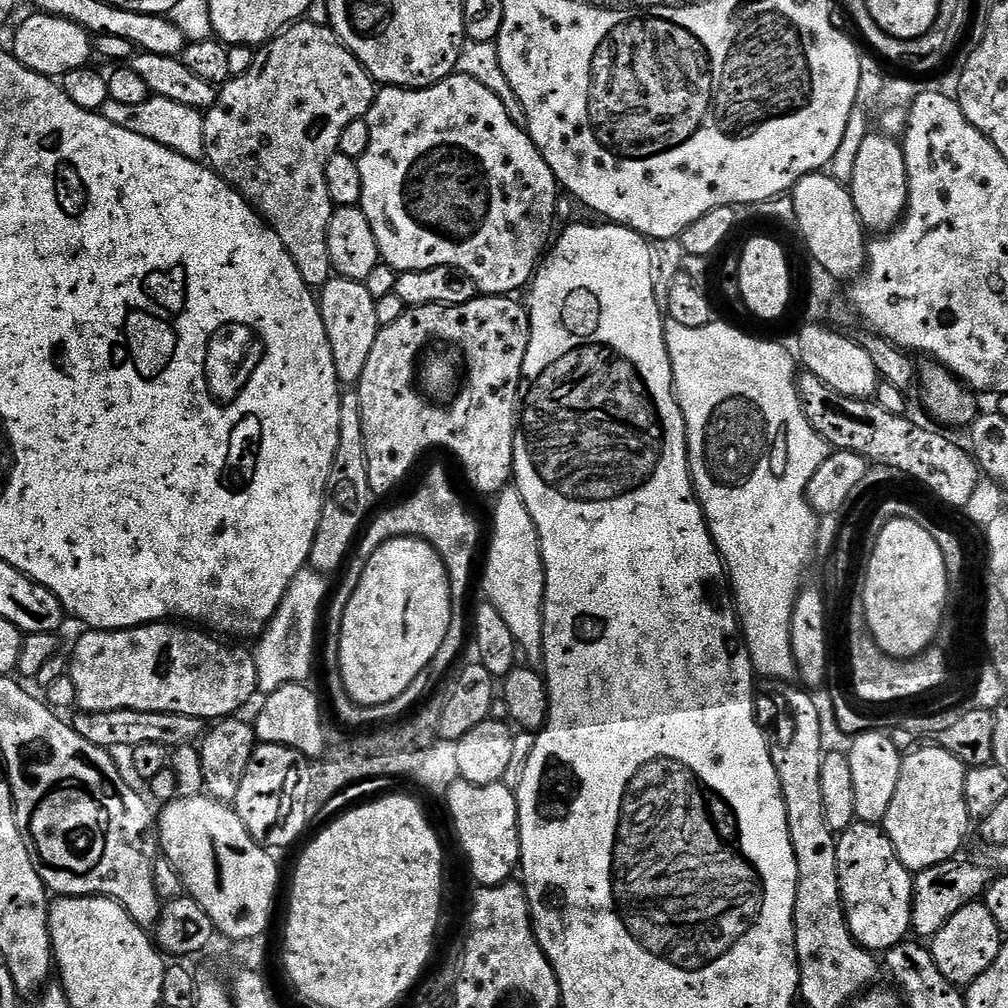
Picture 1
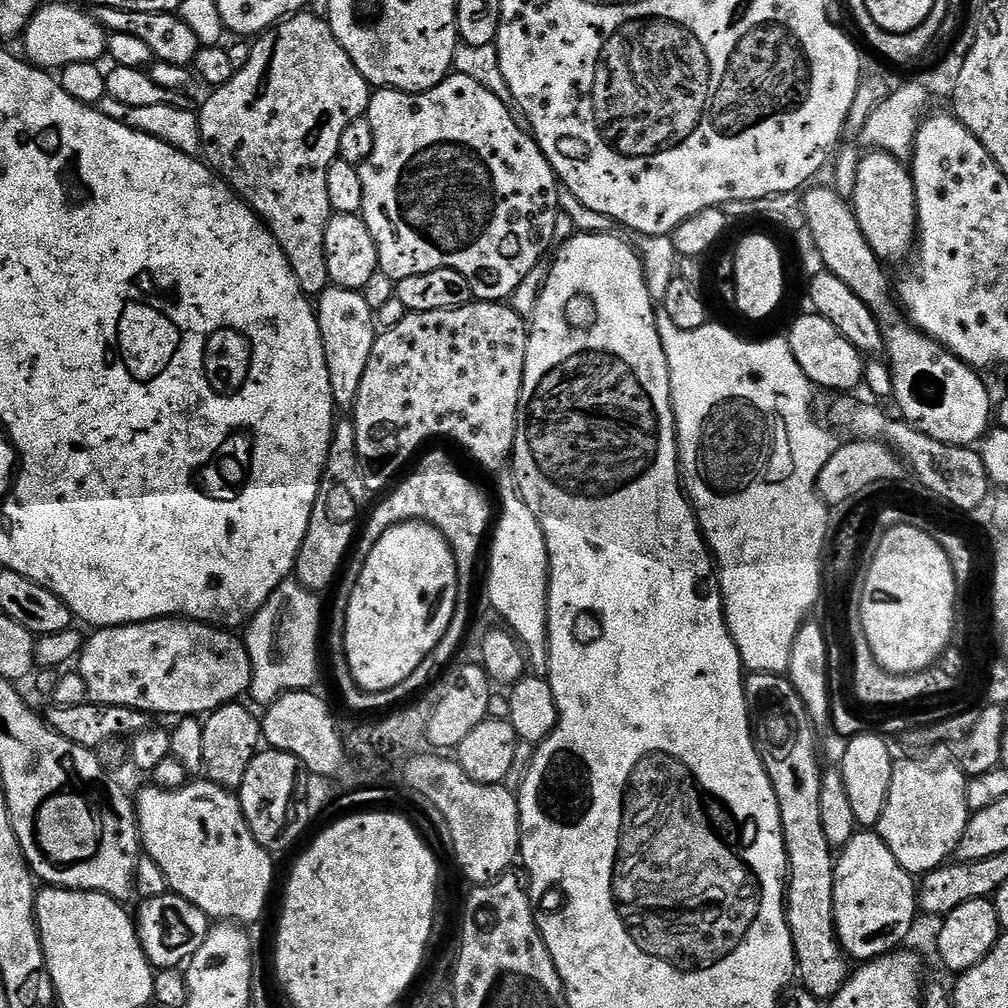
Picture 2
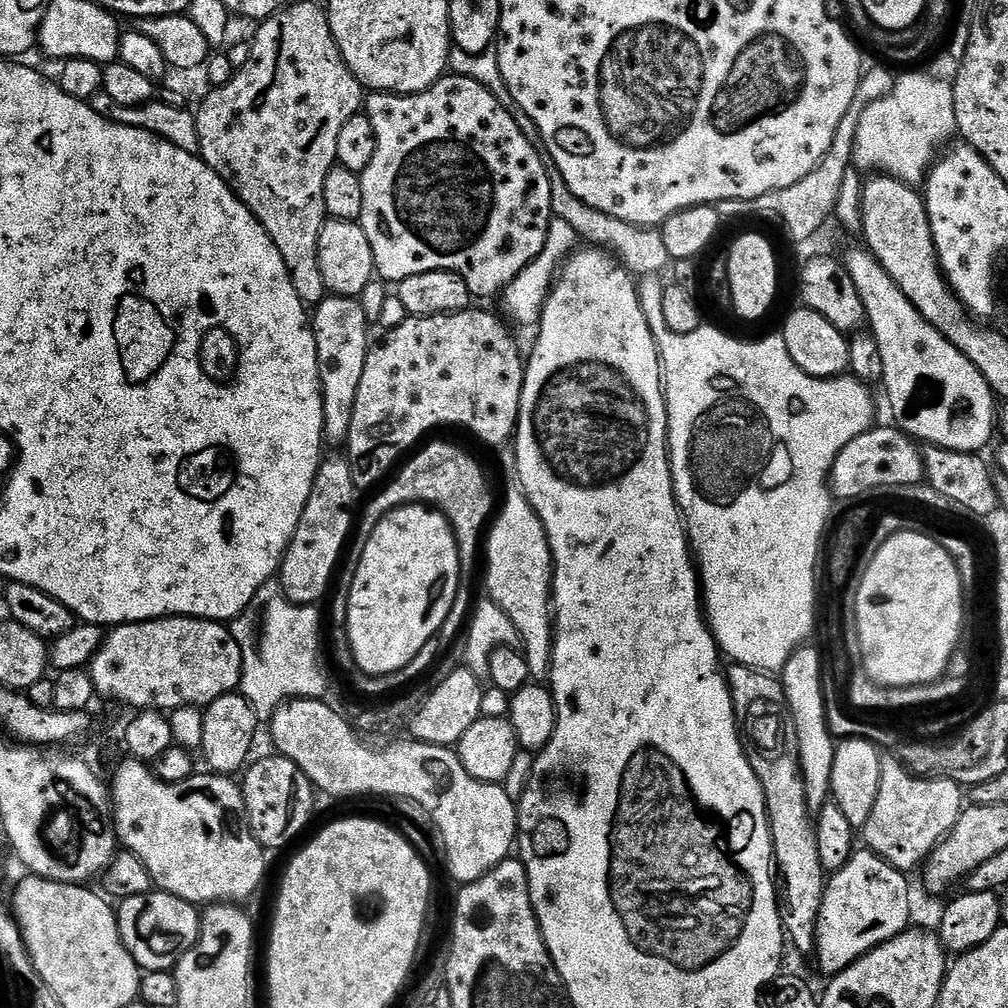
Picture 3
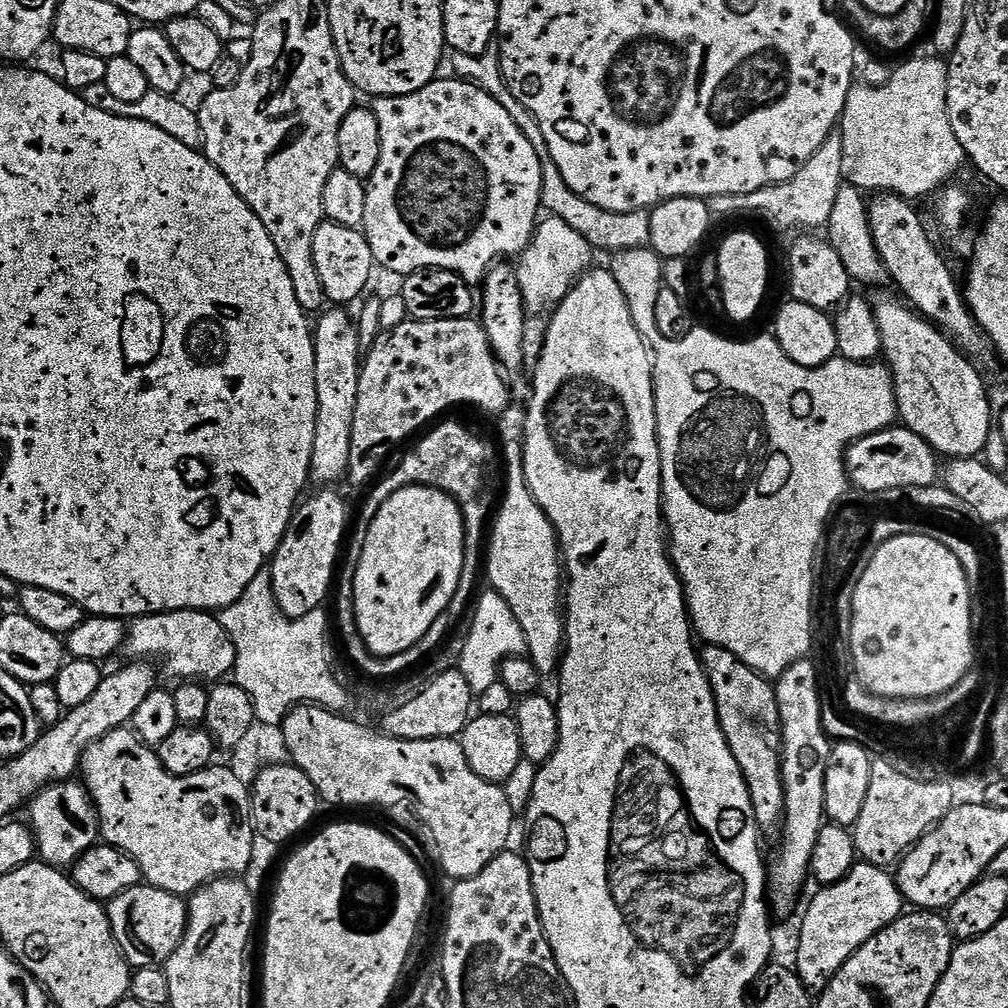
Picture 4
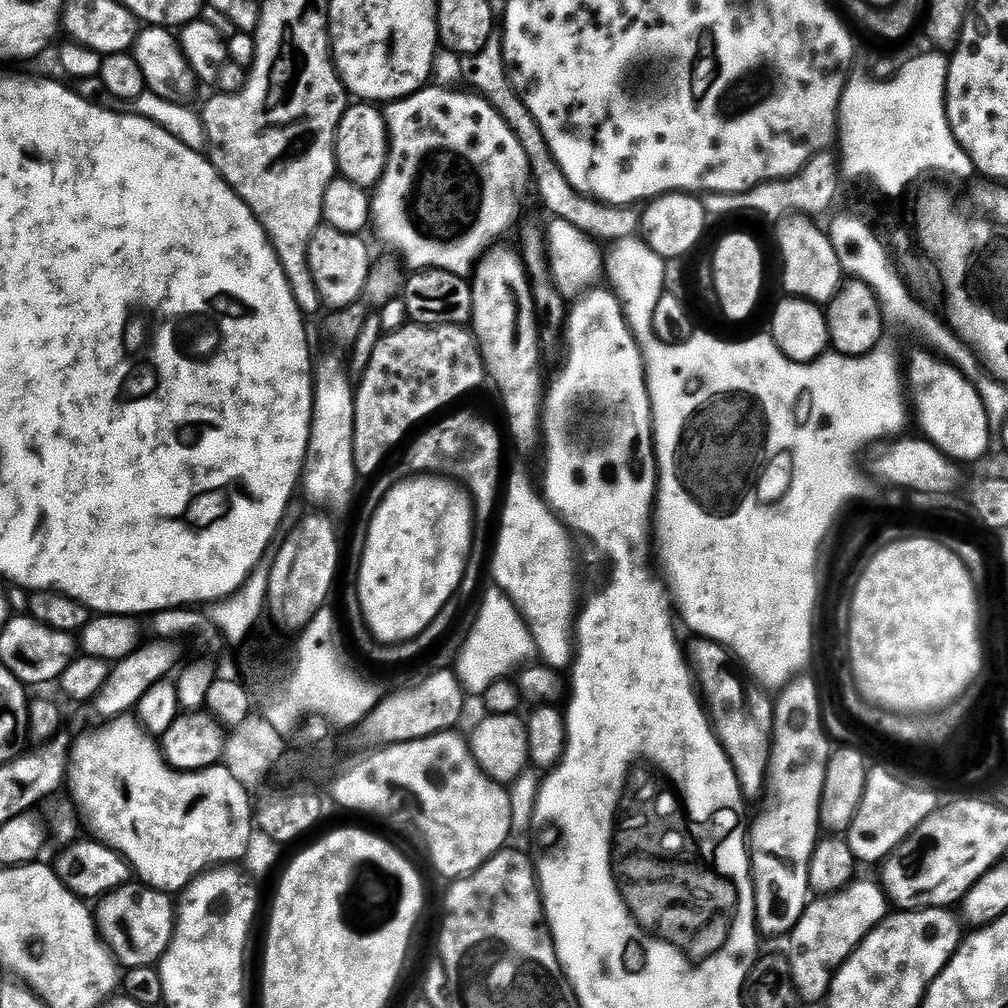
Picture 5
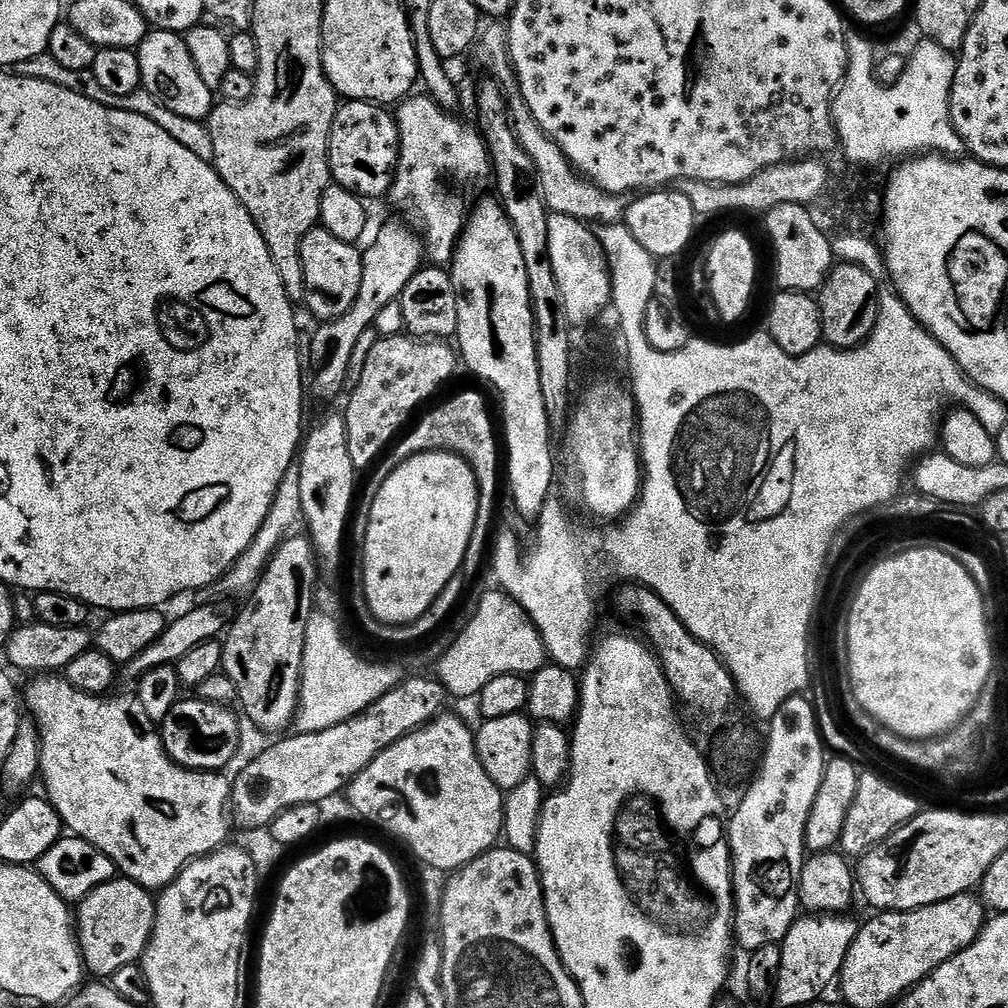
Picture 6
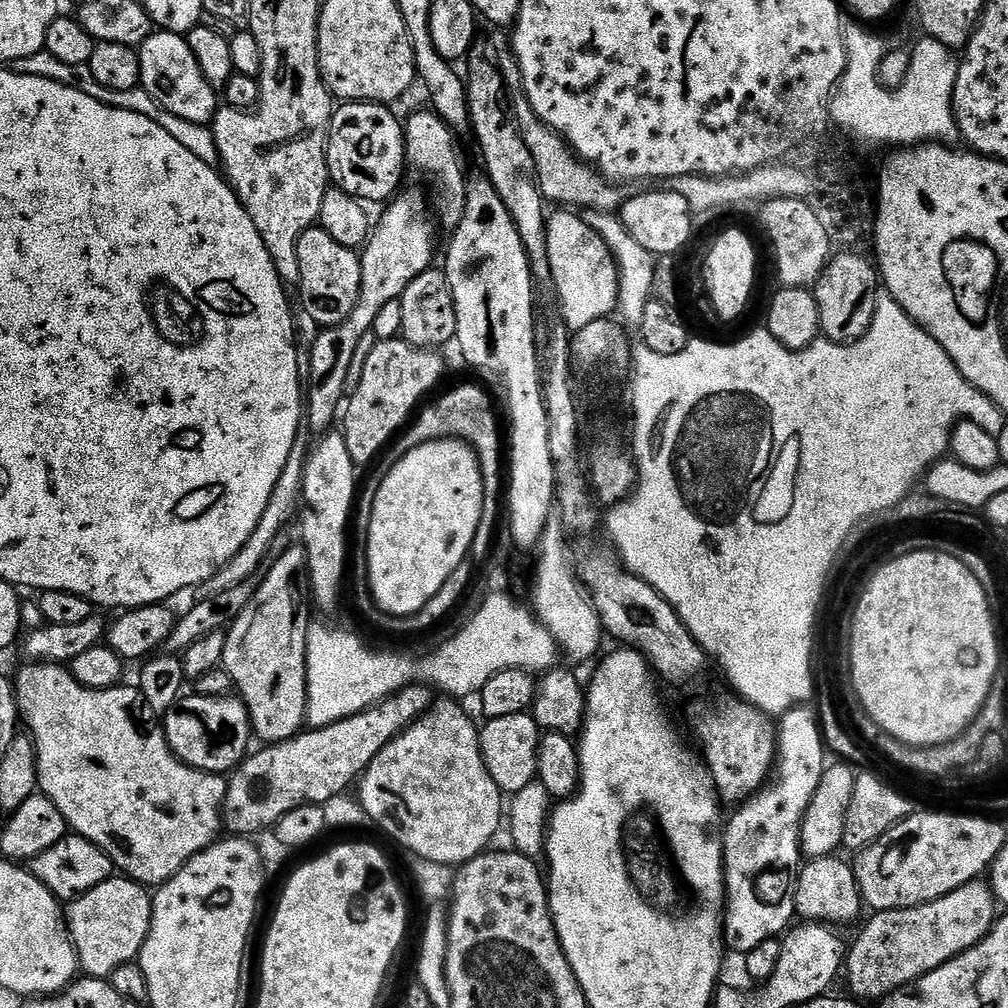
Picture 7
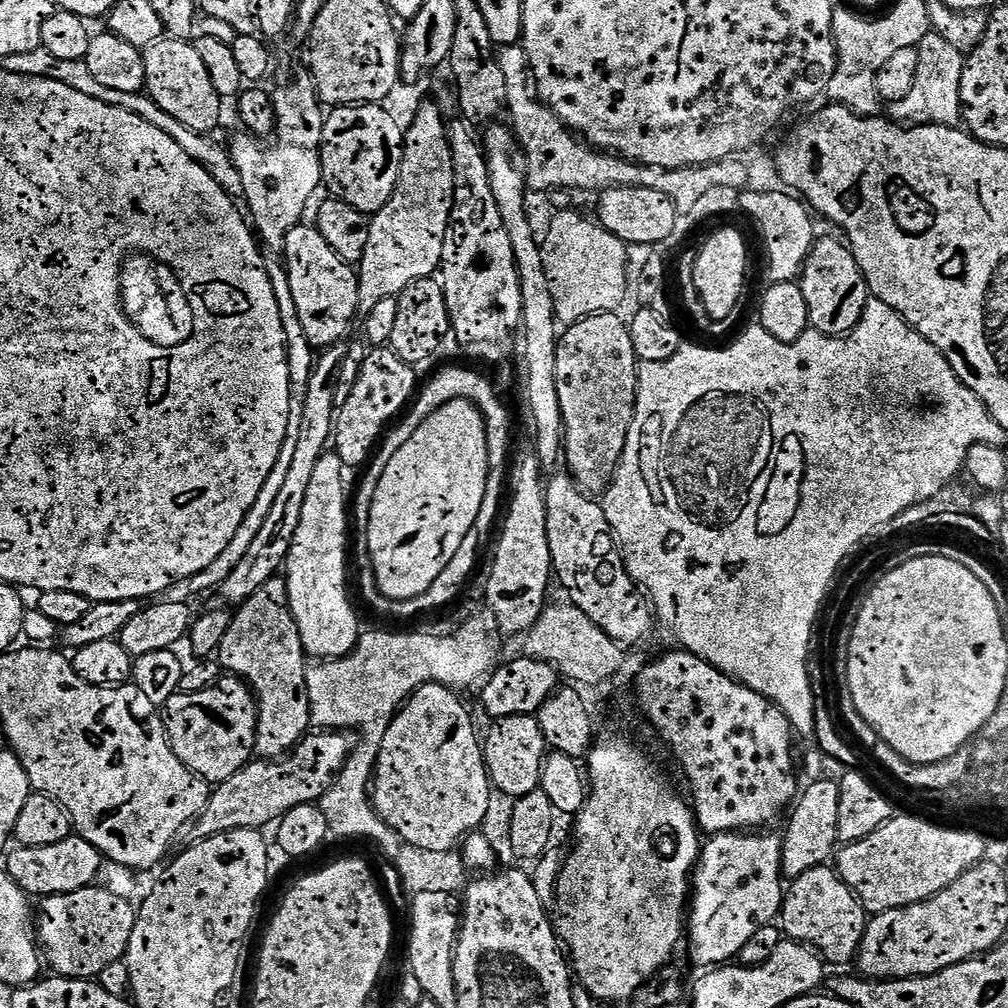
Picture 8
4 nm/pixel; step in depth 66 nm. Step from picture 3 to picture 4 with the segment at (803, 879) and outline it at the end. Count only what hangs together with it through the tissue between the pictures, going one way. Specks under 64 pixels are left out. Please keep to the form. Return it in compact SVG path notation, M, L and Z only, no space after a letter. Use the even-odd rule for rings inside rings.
M715 646L705 649L702 652L704 673L716 699L722 734L726 734L730 752L734 754L734 760L738 762L748 784L757 817L765 825L775 820L777 823L784 814L784 779L780 773L780 707L773 681L746 666L730 650Z

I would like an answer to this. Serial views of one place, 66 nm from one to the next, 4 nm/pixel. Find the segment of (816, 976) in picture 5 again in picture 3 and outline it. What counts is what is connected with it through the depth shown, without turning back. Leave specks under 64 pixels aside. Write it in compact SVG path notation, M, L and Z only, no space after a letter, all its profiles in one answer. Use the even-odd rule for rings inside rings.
M867 850L853 852L852 859L846 862L846 866L842 866L842 870L827 877L816 923L814 949L814 957L825 972L825 977L838 975L870 949L908 931L908 919L912 916L908 880L905 873L887 864L878 854Z

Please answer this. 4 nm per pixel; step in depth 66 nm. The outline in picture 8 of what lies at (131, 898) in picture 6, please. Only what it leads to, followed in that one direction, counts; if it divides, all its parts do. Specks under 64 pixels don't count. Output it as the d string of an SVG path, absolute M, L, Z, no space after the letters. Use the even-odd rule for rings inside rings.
M89 886L61 896L43 897L39 904L34 935L47 967L49 964L55 975L67 976L70 980L92 980L98 978L110 962L125 959L138 915L133 901L118 898L118 894L110 894L99 886Z

